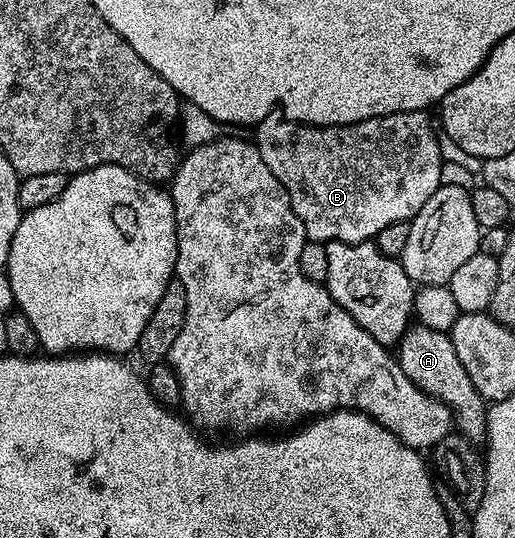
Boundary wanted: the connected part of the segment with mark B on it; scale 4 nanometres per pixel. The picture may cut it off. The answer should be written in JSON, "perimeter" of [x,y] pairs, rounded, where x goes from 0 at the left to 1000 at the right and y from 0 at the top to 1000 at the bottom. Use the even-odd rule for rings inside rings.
{"perimeter":[[[829,204],[783,206],[654,236],[606,236],[551,217],[522,217],[495,238],[493,264],[497,283],[517,299],[517,314],[524,314],[555,351],[563,381],[579,411],[586,411],[600,446],[631,455],[711,452],[728,446],[750,418],[798,411],[858,346],[854,323],[866,310],[854,288],[854,258],[841,216],[837,221],[831,214],[837,212]]]}

